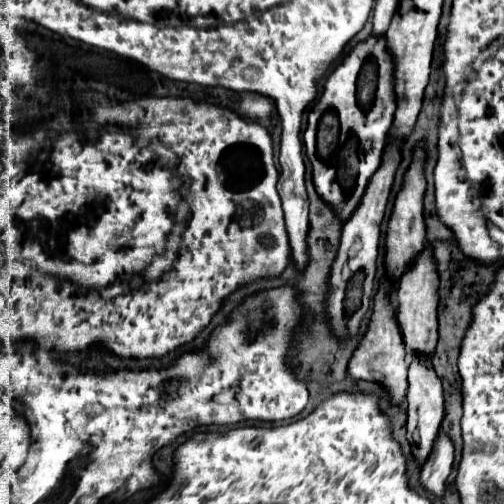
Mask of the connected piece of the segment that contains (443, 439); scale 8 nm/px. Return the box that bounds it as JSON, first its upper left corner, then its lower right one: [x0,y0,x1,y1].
[420,428,454,496]

